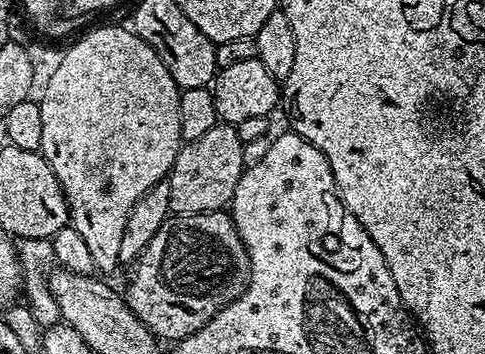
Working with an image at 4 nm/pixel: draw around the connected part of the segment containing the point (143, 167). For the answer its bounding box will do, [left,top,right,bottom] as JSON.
[40,27,182,272]

